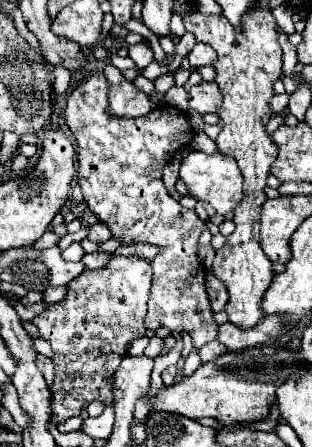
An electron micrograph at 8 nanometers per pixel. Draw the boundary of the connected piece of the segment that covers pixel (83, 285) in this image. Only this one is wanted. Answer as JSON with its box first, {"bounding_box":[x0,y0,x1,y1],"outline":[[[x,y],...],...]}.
{"bounding_box":[33,254,153,424],"outline":[[[133,254],[133,256],[115,256],[115,258],[111,258],[111,262],[109,262],[103,270],[97,270],[97,272],[93,272],[93,270],[83,270],[83,272],[79,274],[79,278],[73,280],[73,282],[69,284],[69,294],[67,294],[61,302],[51,304],[43,314],[39,314],[37,318],[33,318],[33,324],[39,328],[41,338],[47,340],[47,342],[51,344],[51,348],[53,348],[53,358],[51,358],[51,360],[53,360],[53,364],[55,364],[55,380],[53,380],[53,388],[51,388],[51,392],[53,392],[53,422],[55,422],[55,424],[63,422],[65,418],[79,416],[79,410],[81,410],[81,408],[87,408],[91,400],[103,400],[105,404],[111,402],[111,382],[113,382],[113,372],[117,370],[117,366],[119,366],[121,360],[125,358],[129,342],[131,342],[133,338],[137,338],[137,336],[145,336],[143,316],[145,316],[145,306],[147,306],[149,288],[151,288],[151,274],[153,274],[153,272],[151,272],[151,266],[149,266],[149,260],[147,260],[147,258],[137,256],[137,254]]]}

